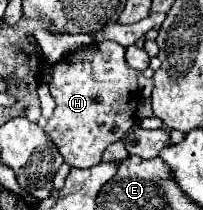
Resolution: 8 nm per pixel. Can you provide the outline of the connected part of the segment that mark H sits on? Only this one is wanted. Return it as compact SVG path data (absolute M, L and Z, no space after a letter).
M104 40L68 54L56 64L50 80L50 94L56 110L44 132L56 144L64 162L76 168L90 168L100 162L102 152L112 142L118 142L134 124L136 106L140 100L138 70L132 70L124 60L124 46Z

